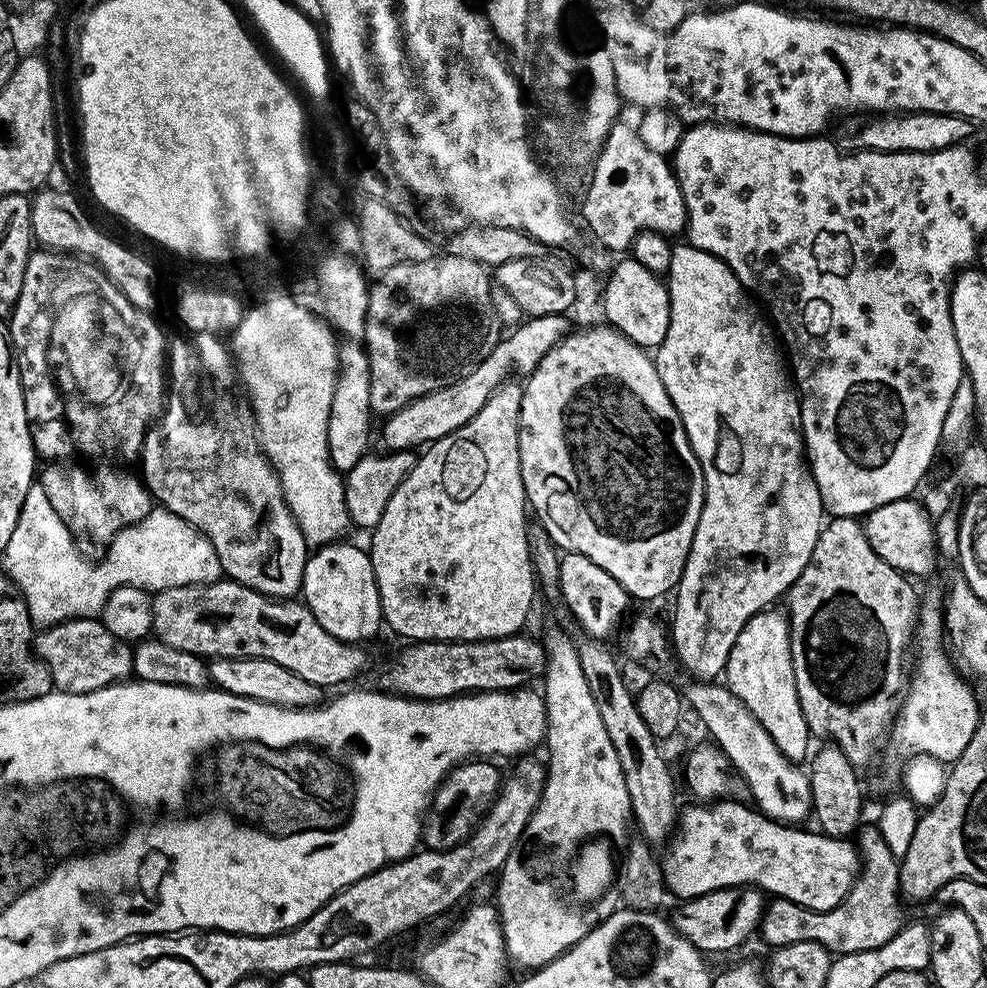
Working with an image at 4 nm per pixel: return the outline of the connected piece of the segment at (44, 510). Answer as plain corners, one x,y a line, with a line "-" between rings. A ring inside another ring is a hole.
38,486
33,487
20,511
18,526
14,526
14,534
10,534
10,542
2,554
3,571
7,572
13,584
20,587
20,592
28,603
28,613
32,615
33,625
60,624
63,620
74,620
77,616
95,617
104,607
106,598
119,584
133,584
139,588
147,588
155,594
163,588
210,584
222,576
220,559
211,540
195,524
189,523
183,516
164,506
157,507
149,516
142,518
139,524
123,528
107,549
108,557
105,560
95,564
83,554
85,555
73,540
72,532
54,510
50,498
46,498
46,494

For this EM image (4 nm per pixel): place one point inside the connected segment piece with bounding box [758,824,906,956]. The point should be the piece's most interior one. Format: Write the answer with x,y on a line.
871,913

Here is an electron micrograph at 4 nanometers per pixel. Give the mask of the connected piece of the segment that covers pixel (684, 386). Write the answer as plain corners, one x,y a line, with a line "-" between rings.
681,242
672,249
670,266
666,275
668,286
668,301
670,302
670,326
666,330
666,338
662,338
660,347
655,349
654,363
658,370
658,378
662,378
662,386
666,386
666,394
670,402
680,415
682,426
688,435
690,446
702,466
704,475
704,505
702,514
698,518
698,526
694,530
694,542
690,546
690,554
686,558
686,566
680,575
680,583
674,589
676,596
676,613
670,624
670,644
673,649
684,652
684,668
692,675
696,682
712,682
723,673
728,665
730,650
734,650
734,642
738,642
738,634
750,622
752,616
765,611
776,599
787,593
788,588
805,570
806,564
818,542
822,525
826,520
824,503
812,476
811,467
806,463
804,438
800,426
800,397
793,381
790,379
789,369
786,367
785,357
782,355
781,345
770,327
769,321
762,315
761,309
752,305
753,297
749,295
740,280
732,273
732,267
725,260
719,260
714,254
706,250
698,250
693,244

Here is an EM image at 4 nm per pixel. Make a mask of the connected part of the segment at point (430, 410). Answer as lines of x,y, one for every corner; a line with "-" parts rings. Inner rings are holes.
567,315
534,316
525,319
519,328
513,328
496,345
490,354
470,374
442,390
434,390
414,402
410,402
393,416
387,417
384,424
384,448
389,452
407,452
427,446
433,440
441,440
446,434
466,426
482,406
509,379
511,372
531,374
542,362
542,358
552,347
569,335

